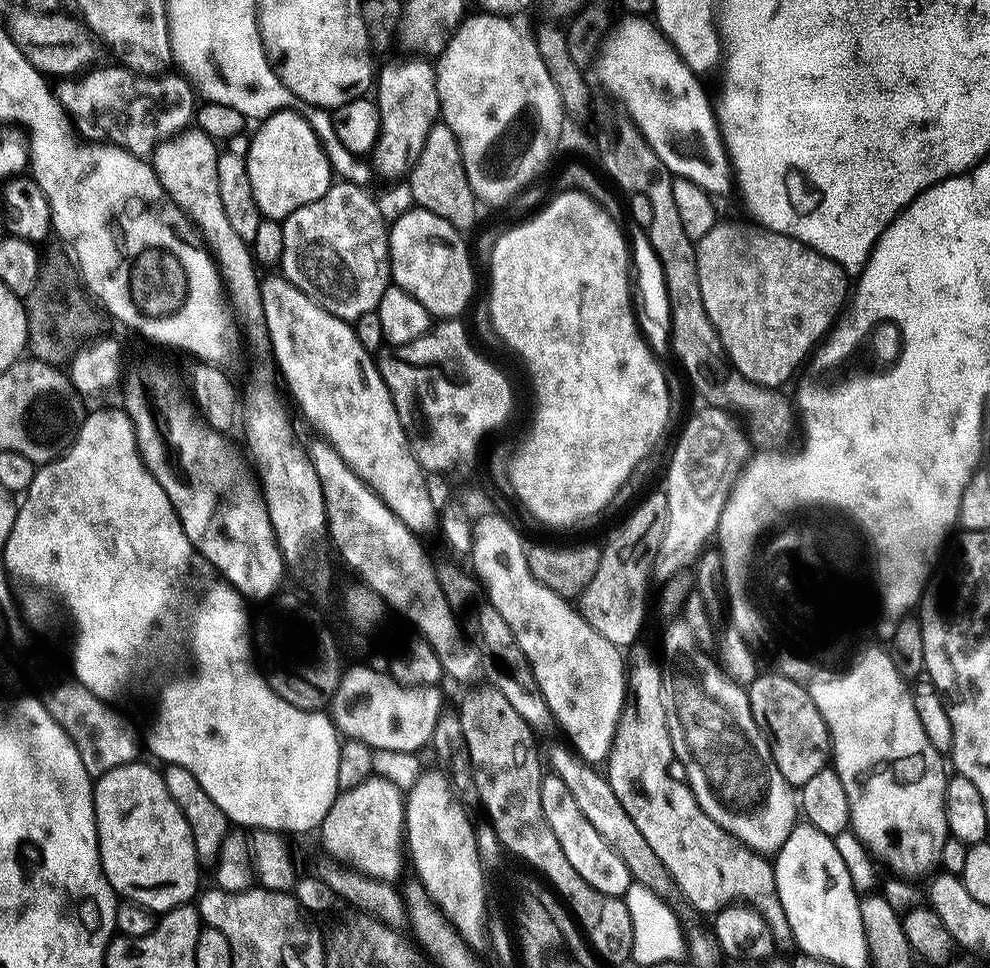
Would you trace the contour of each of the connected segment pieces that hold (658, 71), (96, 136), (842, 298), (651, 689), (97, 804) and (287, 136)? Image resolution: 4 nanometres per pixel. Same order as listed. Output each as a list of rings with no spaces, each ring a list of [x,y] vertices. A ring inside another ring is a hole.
[[[624,18],[603,37],[594,69],[600,75],[600,84],[624,107],[623,115],[632,121],[633,128],[644,137],[645,142],[662,158],[673,177],[681,176],[702,186],[713,197],[720,198],[728,184],[730,166],[723,141],[720,139],[718,120],[713,105],[709,104],[704,88],[699,84],[697,73],[692,71],[678,54],[675,45],[648,18]]]
[[[123,66],[115,67],[102,68],[86,77],[84,81],[78,80],[80,78],[64,78],[57,83],[60,85],[55,85],[56,99],[78,125],[81,133],[88,132],[92,128],[91,139],[96,142],[115,142],[120,136],[152,136],[155,141],[159,141],[189,125],[194,116],[194,103],[192,104],[194,89],[183,75],[141,76],[140,73],[131,72]]]
[[[717,222],[710,234],[695,241],[695,245],[702,306],[706,306],[706,314],[722,342],[728,361],[736,367],[738,374],[750,378],[750,382],[779,390],[788,379],[791,381],[797,375],[798,369],[841,315],[850,296],[849,273],[841,264],[826,258],[826,254],[814,250],[809,244],[752,222],[748,225]]]
[[[644,642],[633,644],[626,656],[626,703],[624,711],[620,714],[620,724],[616,727],[616,743],[612,745],[612,753],[606,761],[606,777],[610,786],[614,794],[618,794],[618,802],[622,802],[626,814],[634,818],[634,826],[638,826],[638,831],[645,836],[650,850],[654,850],[662,866],[666,866],[678,892],[681,892],[698,911],[712,914],[717,911],[719,904],[728,906],[733,902],[739,902],[764,917],[765,926],[779,947],[781,944],[782,947],[791,949],[794,944],[792,927],[790,922],[786,922],[784,900],[778,898],[775,867],[769,861],[767,864],[764,861],[767,859],[763,855],[749,850],[739,840],[735,840],[731,832],[720,829],[720,826],[698,806],[691,787],[685,781],[673,780],[667,773],[667,766],[670,765],[674,753],[672,732],[667,729],[668,701],[663,686],[665,677],[665,673],[660,672],[660,664],[656,661],[655,654],[644,645]]]
[[[133,762],[130,764],[123,764],[117,768],[112,768],[105,776],[101,776],[95,781],[92,789],[92,805],[94,806],[94,814],[96,815],[96,841],[100,847],[100,865],[106,874],[106,878],[110,882],[112,891],[116,893],[117,897],[133,900],[134,903],[149,908],[151,912],[163,914],[172,908],[176,908],[180,904],[189,903],[189,901],[197,895],[198,889],[201,887],[199,884],[202,865],[196,858],[194,842],[192,841],[192,835],[190,834],[190,826],[186,822],[182,810],[174,802],[170,790],[166,790],[163,771],[157,770],[157,772],[155,772],[150,765],[140,763],[141,762]]]
[[[285,110],[274,113],[261,123],[256,133],[252,132],[249,142],[249,150],[244,156],[244,166],[248,175],[252,198],[256,203],[261,217],[269,220],[284,221],[294,210],[298,210],[303,204],[314,202],[326,194],[326,190],[334,183],[332,168],[328,165],[328,156],[316,137],[316,132],[298,116],[294,110]]]

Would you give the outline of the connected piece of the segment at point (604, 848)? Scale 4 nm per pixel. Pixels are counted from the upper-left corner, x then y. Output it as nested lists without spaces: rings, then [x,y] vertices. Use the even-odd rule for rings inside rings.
[[[548,774],[540,781],[540,793],[542,794],[542,810],[546,814],[546,822],[550,822],[550,830],[554,830],[554,838],[558,838],[558,843],[562,845],[562,851],[566,854],[566,859],[570,861],[570,866],[594,886],[594,890],[602,890],[602,894],[607,896],[623,897],[628,893],[628,887],[634,883],[630,870],[626,870],[626,862],[610,850],[606,838],[590,826],[586,814],[578,810],[578,802],[574,802],[574,794],[566,790],[566,782],[562,778]]]

